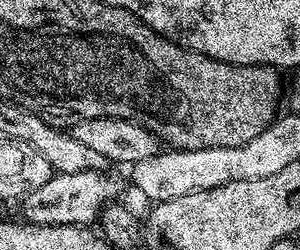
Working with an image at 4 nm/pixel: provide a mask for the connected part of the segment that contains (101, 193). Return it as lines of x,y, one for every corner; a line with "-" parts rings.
105,171
55,173
43,185
39,185
39,189
24,196
24,218
39,225
93,225
98,222
105,204
117,198
117,183

